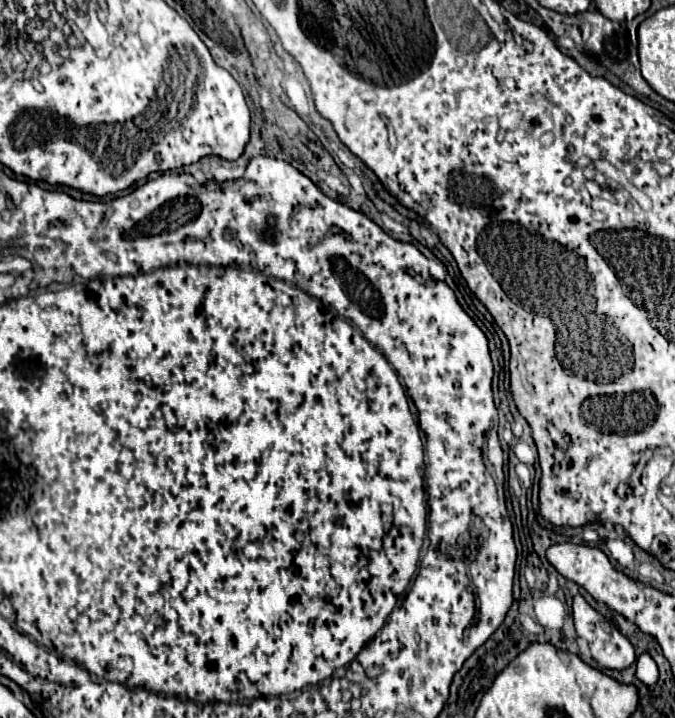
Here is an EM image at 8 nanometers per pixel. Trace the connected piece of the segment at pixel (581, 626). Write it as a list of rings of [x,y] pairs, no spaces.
[[[583,595],[573,597],[573,619],[577,635],[587,639],[593,659],[607,669],[627,669],[635,661],[631,641],[601,613],[597,613]]]

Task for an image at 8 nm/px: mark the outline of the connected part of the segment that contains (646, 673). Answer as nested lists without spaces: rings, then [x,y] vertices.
[[[643,653],[636,659],[636,677],[646,686],[654,686],[659,679],[657,663],[649,653]]]

